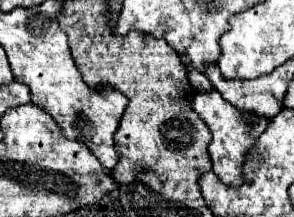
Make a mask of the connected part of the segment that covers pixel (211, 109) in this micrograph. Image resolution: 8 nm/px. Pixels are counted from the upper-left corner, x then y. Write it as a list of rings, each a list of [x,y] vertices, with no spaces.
[[[217,89],[195,93],[193,109],[205,121],[205,125],[209,127],[209,131],[213,135],[213,141],[209,145],[209,155],[211,155],[211,161],[213,161],[213,171],[217,173],[217,177],[223,183],[235,185],[235,187],[241,185],[243,183],[245,159],[247,159],[249,151],[253,149],[253,145],[255,145],[259,135],[267,129],[269,119],[239,111],[229,101],[225,101]]]

